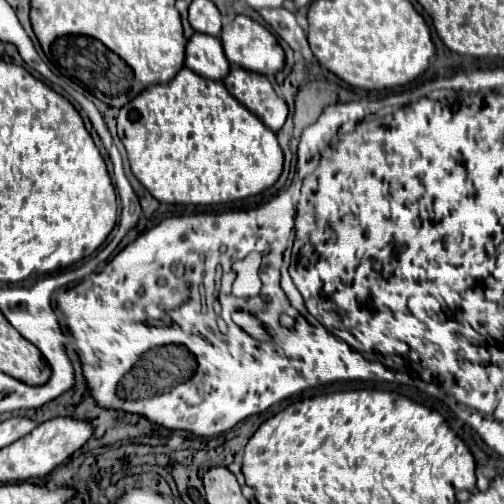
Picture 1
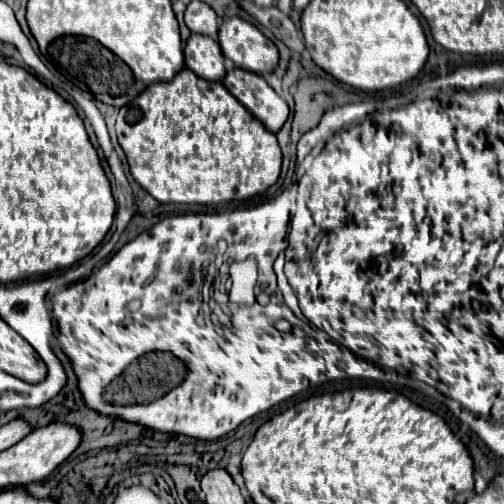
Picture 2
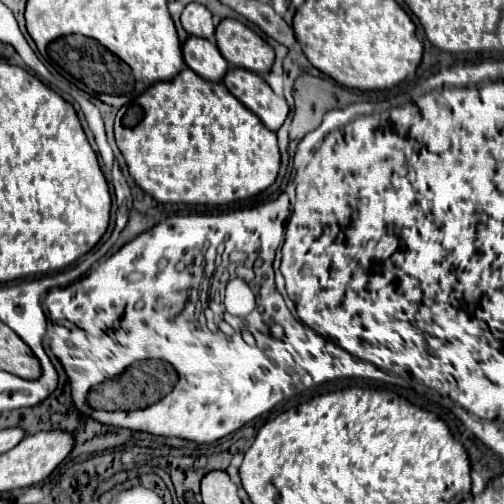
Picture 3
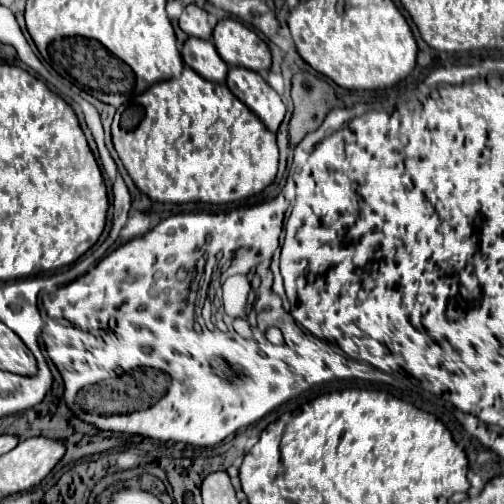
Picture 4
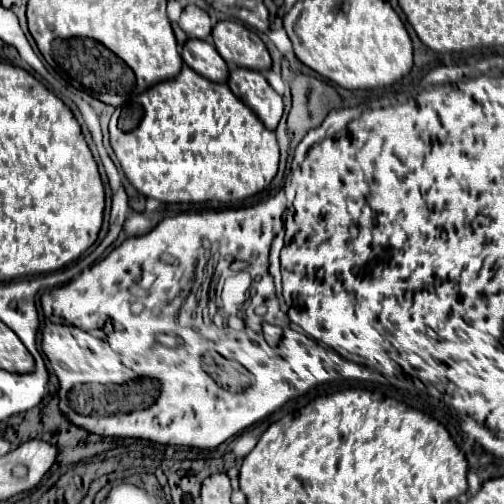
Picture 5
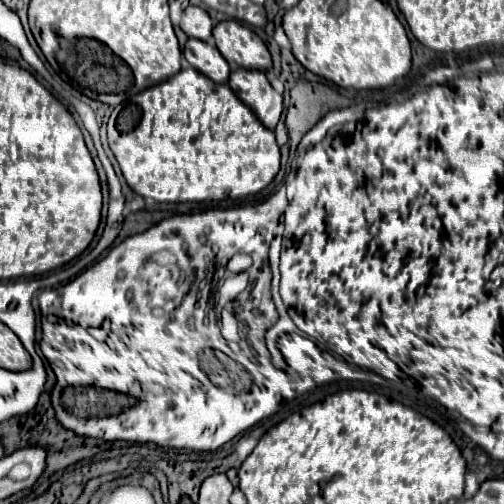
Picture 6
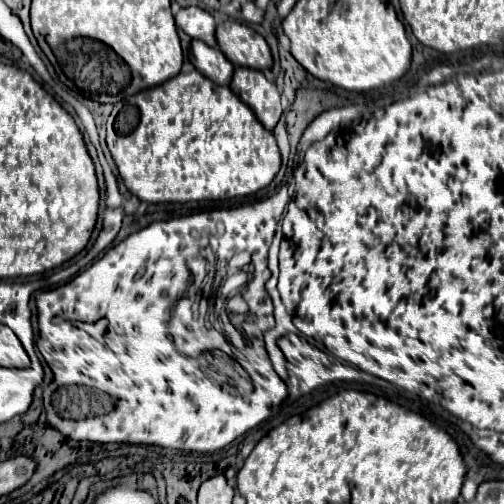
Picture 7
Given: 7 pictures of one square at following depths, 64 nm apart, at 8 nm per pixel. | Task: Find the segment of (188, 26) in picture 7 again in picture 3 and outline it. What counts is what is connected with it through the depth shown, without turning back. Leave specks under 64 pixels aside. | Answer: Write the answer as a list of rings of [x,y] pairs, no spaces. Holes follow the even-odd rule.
[[[188,4],[180,16],[182,28],[198,38],[206,38],[206,40],[214,40],[214,24],[212,24],[212,14],[208,12],[206,6],[202,4]]]

